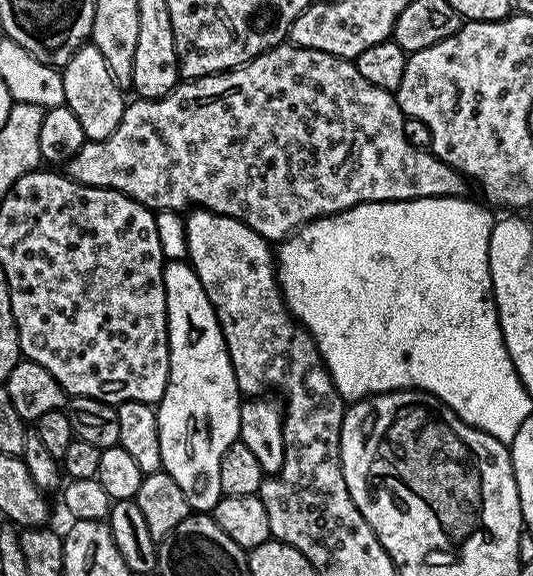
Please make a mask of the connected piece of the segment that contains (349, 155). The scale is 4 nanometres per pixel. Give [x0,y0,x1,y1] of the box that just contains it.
[66,45,469,241]

